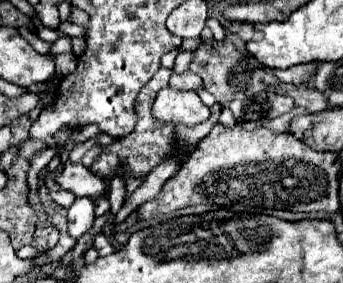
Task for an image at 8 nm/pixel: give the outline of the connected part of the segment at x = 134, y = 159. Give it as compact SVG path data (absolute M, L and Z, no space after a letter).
M159 68L155 72L155 76L147 82L145 88L141 88L137 102L135 102L135 112L137 112L137 126L129 136L119 138L117 142L113 142L111 146L105 146L101 156L97 158L97 162L91 166L91 170L103 178L109 178L113 172L119 174L121 178L125 176L125 184L127 184L127 196L143 182L143 178L173 150L173 126L167 124L157 124L151 118L151 104L157 96L157 92L165 86L169 86L169 78L171 78L171 70L169 68Z

